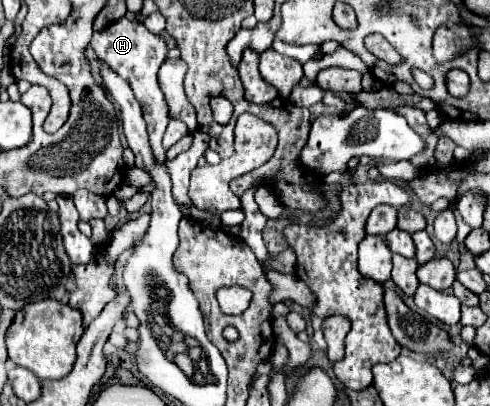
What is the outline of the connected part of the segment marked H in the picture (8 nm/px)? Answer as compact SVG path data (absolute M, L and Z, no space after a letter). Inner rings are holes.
M120 18L112 24L108 24L106 28L102 30L96 30L94 36L92 36L92 42L90 46L94 48L94 52L106 60L110 64L110 68L114 68L114 72L118 72L124 80L130 82L132 90L134 90L134 96L136 100L140 102L142 106L142 114L144 114L144 120L148 124L148 134L150 134L150 148L152 148L152 154L154 154L154 160L158 164L164 164L166 160L166 150L162 148L162 136L164 136L164 130L168 126L168 104L164 100L164 94L158 86L158 80L156 80L156 74L158 74L158 68L162 66L162 62L166 60L168 56L168 46L166 46L166 40L154 32L150 32L142 22L130 22L126 18Z

